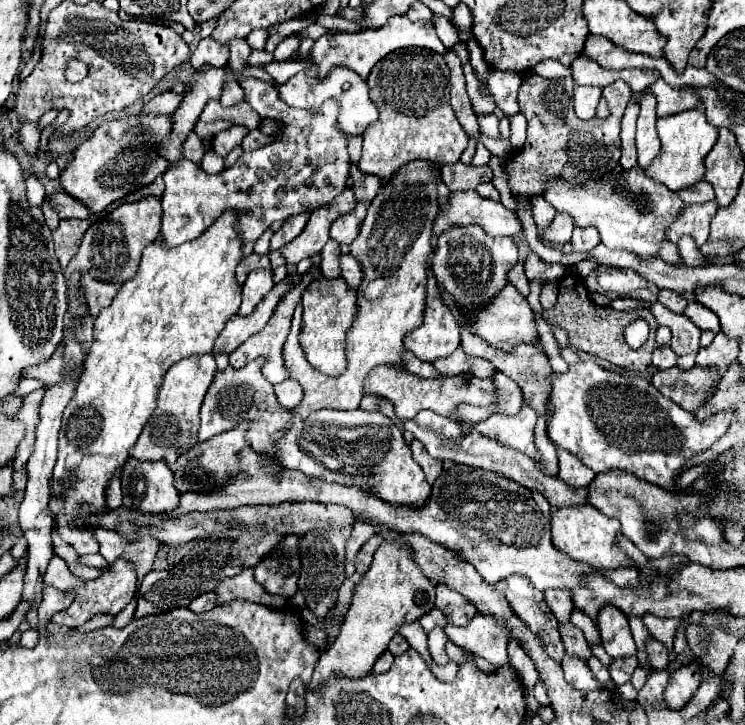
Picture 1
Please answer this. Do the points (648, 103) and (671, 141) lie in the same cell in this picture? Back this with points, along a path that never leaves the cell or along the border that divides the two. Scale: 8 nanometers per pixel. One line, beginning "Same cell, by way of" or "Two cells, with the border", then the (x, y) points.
Two cells, with the border (645, 169), (648, 168), (648, 166), (652, 163), (652, 160), (654, 160), (654, 158), (660, 153), (661, 140), (657, 129), (657, 119), (659, 117)

